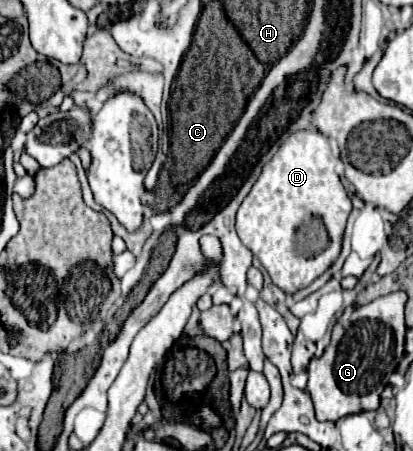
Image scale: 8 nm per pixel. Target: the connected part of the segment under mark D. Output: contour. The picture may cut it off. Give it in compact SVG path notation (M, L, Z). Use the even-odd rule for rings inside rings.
M298 131L288 135L276 157L262 169L262 175L236 213L236 231L252 255L260 259L272 283L286 295L294 295L328 271L338 259L350 209L352 203L336 173L330 141L318 131ZM308 215L318 215L330 235L330 245L310 259L294 251L294 231Z

